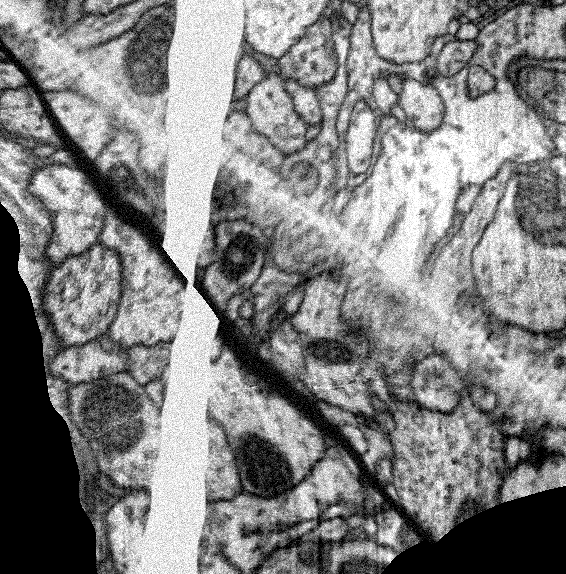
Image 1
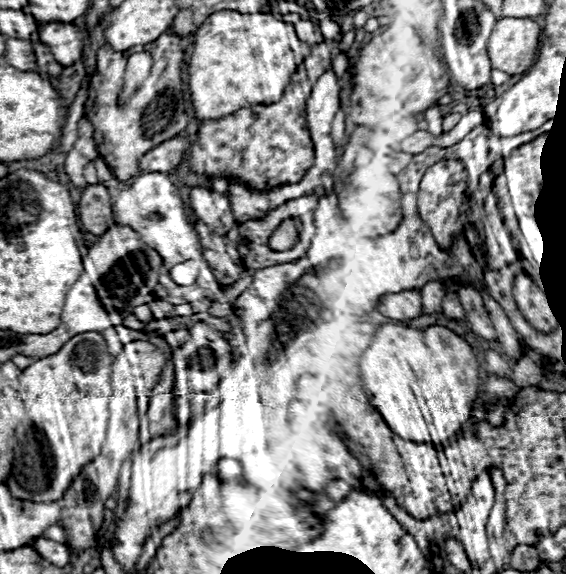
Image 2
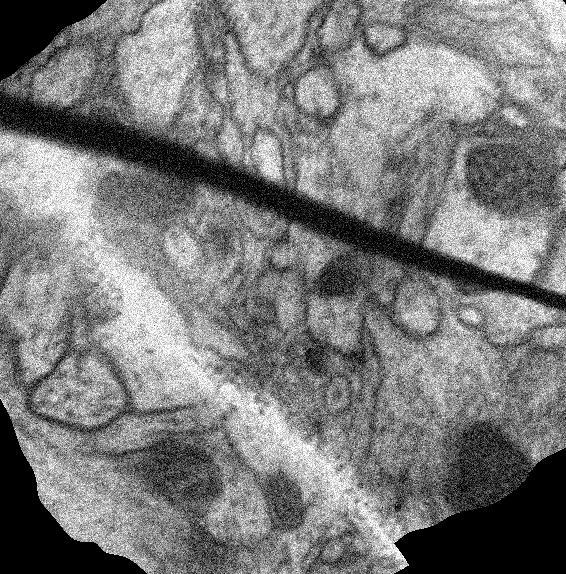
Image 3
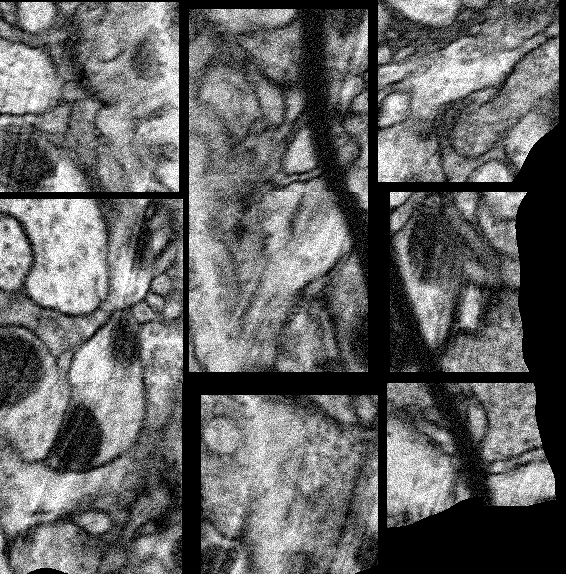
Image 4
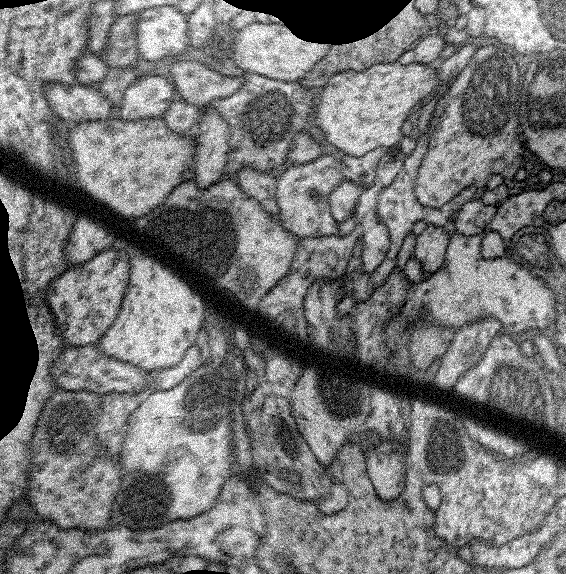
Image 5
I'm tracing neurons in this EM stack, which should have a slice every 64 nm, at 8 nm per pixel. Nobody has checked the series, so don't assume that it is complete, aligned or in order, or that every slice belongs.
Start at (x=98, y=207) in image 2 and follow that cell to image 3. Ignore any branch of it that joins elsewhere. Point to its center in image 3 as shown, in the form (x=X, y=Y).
(x=184, y=250)

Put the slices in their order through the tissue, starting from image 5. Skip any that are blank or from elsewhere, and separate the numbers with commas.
5, 3, 1, 4, 2

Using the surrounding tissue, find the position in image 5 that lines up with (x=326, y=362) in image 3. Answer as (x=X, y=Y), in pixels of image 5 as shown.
(x=293, y=444)

